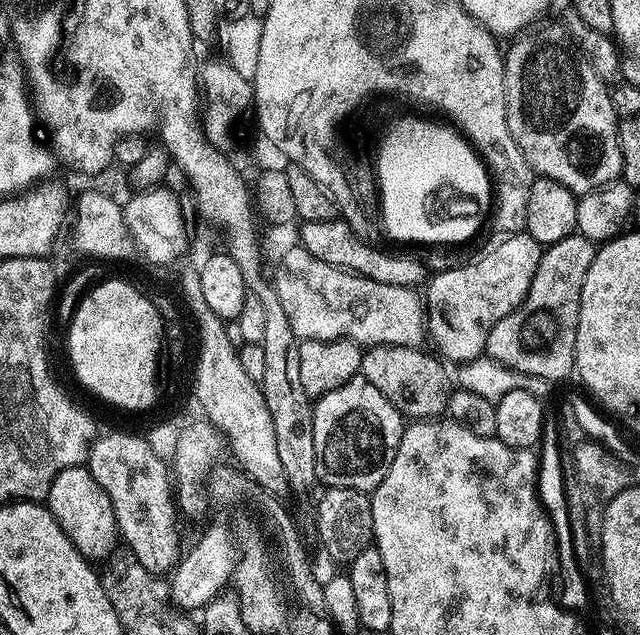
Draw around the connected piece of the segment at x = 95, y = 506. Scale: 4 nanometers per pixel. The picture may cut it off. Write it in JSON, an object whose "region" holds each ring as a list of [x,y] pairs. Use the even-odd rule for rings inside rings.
{"region":[[[72,465],[70,469],[63,470],[51,483],[47,508],[59,523],[61,530],[67,535],[67,539],[71,539],[71,543],[85,558],[105,557],[112,551],[113,544],[118,544],[117,520],[113,514],[111,501],[107,499],[107,493],[103,491],[103,487],[99,487],[99,483],[95,483],[95,479],[89,474],[88,468],[81,465]]]}

